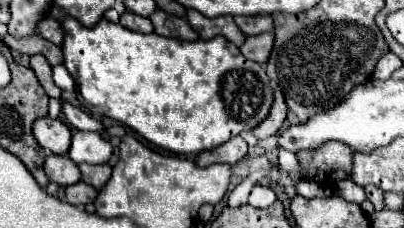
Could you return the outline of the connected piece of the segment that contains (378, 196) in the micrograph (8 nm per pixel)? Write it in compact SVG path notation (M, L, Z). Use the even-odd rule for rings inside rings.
M366 185L364 191L366 191L368 201L374 205L374 209L376 209L376 211L382 211L384 205L386 205L386 203L384 203L384 191L378 189L376 185Z

